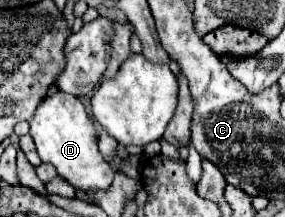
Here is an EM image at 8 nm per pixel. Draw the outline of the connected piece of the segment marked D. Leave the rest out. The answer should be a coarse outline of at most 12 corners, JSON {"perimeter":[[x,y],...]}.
{"perimeter":[[50,94],[30,118],[42,162],[74,188],[112,184],[82,102]]}

